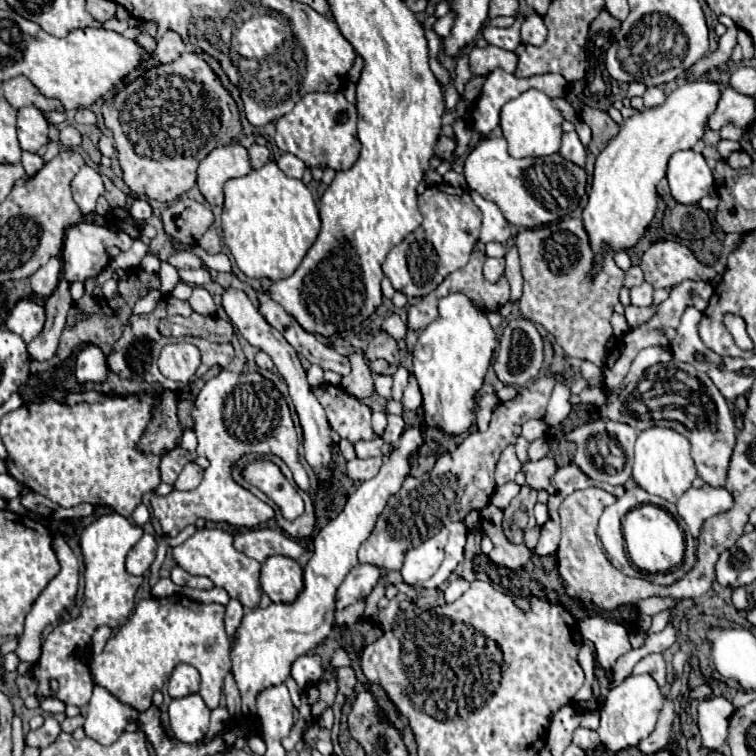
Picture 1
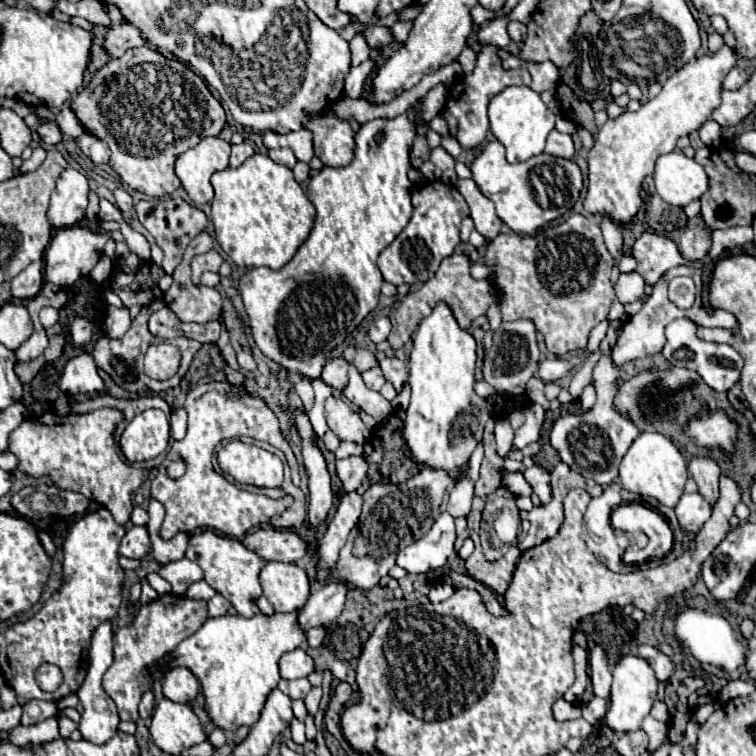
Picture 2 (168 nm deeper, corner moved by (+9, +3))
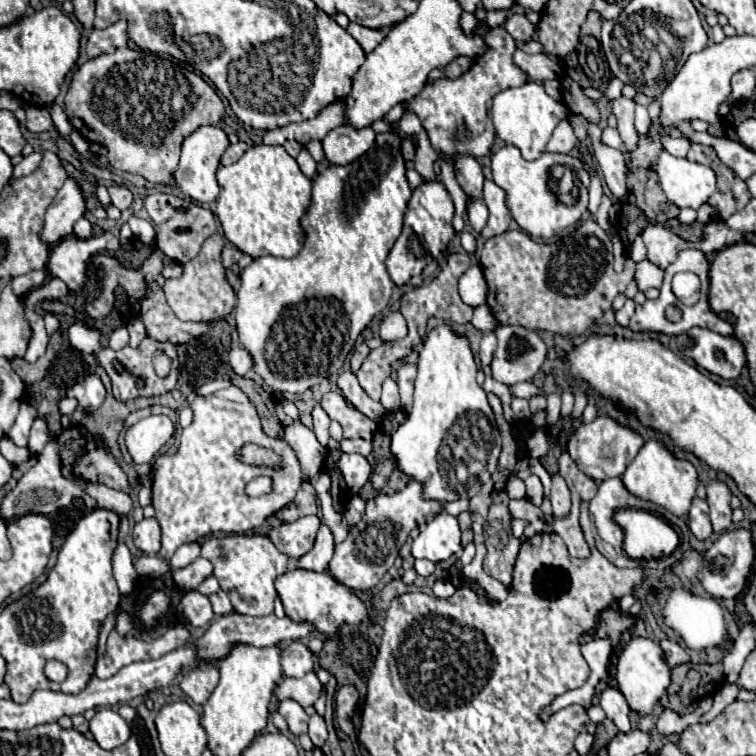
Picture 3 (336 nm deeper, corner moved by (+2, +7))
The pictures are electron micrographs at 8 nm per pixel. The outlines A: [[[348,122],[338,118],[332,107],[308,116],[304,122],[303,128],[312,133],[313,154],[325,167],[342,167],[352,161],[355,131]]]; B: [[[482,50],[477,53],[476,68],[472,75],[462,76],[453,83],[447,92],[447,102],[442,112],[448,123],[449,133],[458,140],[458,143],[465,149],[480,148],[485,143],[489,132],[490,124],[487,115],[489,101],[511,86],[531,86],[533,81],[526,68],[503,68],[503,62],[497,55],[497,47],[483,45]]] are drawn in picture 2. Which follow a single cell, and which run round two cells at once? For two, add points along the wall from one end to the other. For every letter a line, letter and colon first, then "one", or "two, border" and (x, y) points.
A: one
B: one

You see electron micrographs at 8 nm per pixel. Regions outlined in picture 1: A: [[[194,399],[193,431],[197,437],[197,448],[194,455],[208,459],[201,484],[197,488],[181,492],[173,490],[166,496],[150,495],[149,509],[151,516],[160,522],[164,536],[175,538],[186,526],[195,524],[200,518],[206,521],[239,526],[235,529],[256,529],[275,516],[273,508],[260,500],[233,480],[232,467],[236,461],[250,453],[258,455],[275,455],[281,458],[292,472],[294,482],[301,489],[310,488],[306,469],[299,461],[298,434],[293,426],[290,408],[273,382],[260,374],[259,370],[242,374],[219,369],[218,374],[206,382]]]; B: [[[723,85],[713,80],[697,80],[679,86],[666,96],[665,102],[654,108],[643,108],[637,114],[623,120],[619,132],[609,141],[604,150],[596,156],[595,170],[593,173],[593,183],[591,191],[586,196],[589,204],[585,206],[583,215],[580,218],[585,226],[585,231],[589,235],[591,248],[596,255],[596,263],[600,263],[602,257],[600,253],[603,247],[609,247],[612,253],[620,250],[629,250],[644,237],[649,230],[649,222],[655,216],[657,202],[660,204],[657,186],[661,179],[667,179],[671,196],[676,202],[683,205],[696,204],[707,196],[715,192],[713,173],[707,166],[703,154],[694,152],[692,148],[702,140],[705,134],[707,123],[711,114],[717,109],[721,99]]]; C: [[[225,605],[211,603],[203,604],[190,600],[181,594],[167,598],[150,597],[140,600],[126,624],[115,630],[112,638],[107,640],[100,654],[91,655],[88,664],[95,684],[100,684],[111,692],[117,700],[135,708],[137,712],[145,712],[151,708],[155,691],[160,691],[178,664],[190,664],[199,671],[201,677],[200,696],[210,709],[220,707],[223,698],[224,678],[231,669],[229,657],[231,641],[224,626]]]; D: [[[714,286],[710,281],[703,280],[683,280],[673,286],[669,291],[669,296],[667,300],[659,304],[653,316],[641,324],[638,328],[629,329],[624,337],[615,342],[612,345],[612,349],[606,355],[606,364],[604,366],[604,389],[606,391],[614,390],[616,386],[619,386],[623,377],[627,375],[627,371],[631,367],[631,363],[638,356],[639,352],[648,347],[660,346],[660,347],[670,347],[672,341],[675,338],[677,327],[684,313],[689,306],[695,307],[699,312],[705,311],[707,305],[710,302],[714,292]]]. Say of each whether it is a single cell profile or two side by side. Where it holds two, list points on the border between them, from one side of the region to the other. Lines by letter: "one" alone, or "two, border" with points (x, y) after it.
A: one
B: two, border (691, 149), (676, 151), (668, 159), (665, 171), (666, 178)
C: one
D: one

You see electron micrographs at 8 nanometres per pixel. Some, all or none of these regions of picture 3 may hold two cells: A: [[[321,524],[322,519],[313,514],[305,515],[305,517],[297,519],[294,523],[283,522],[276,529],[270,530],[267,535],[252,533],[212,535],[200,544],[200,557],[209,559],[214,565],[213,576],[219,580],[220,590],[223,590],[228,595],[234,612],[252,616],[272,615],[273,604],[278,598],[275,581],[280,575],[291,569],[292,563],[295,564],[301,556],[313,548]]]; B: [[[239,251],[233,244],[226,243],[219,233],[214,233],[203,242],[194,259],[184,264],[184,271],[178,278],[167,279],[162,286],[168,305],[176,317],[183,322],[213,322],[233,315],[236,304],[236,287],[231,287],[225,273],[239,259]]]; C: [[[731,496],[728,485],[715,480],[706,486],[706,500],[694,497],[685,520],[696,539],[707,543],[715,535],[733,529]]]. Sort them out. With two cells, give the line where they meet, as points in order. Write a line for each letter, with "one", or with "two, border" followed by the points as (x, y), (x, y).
A: two, border (267, 534), (272, 543), (288, 557), (291, 563)
B: two, border (225, 242), (221, 249), (220, 259), (222, 264), (228, 269)
C: two, border (706, 499), (709, 509), (708, 517), (715, 534)

